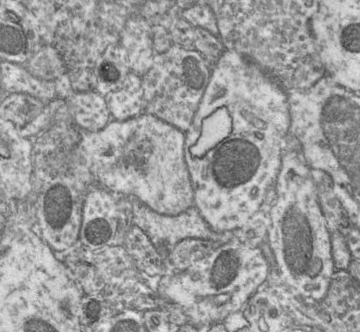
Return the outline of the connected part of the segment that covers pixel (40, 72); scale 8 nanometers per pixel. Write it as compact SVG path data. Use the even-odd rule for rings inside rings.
M42 44L24 65L31 75L43 80L56 80L68 72L60 52L51 44Z

